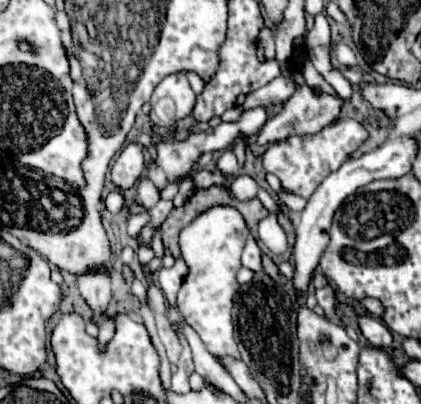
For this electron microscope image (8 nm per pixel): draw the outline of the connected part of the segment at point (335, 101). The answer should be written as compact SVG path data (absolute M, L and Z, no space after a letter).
M304 82L296 88L294 96L264 124L264 128L258 134L258 144L276 144L276 142L282 142L290 136L316 134L322 128L326 128L328 124L332 124L334 120L338 120L342 106L344 106L344 100L340 96L328 94L322 88L314 88Z

